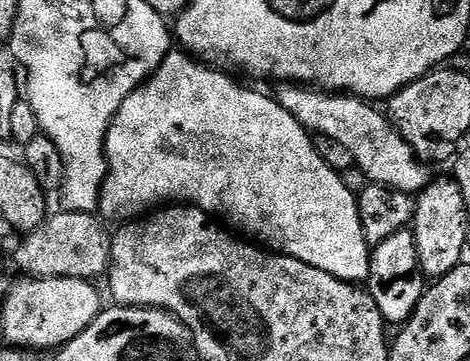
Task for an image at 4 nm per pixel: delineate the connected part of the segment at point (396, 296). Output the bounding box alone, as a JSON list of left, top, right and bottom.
[366,230,426,325]

